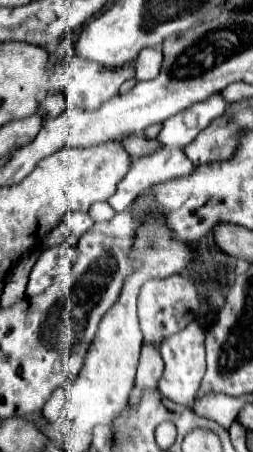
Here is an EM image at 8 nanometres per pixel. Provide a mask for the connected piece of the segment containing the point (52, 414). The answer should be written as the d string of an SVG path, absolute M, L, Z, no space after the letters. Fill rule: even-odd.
M65 385L55 389L49 397L49 401L45 403L43 407L43 415L51 421L51 423L57 423L61 419L61 409L63 409L63 403L65 403Z

